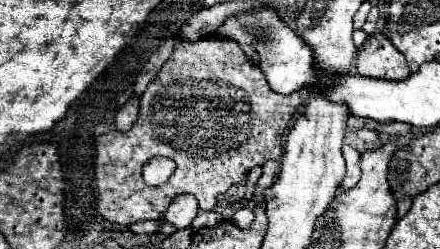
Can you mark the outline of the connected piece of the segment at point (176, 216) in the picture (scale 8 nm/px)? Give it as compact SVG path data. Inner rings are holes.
M180 194L168 206L168 210L164 214L164 220L174 224L178 230L182 230L182 228L188 228L192 224L196 214L198 214L196 198L192 194Z

